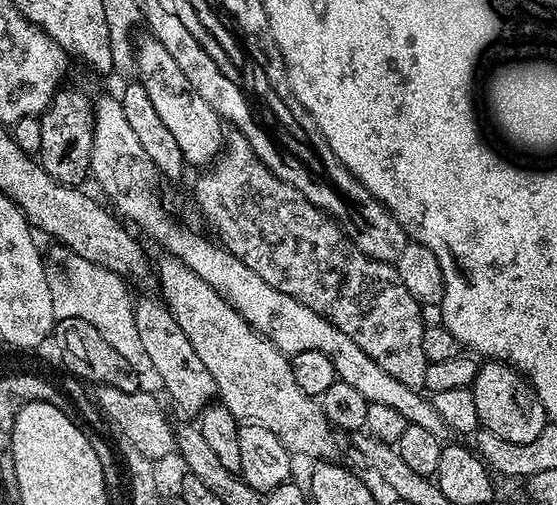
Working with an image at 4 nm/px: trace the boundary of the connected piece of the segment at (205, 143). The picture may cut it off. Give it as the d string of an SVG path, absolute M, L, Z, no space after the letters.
M146 36L142 45L141 42L137 45L136 50L136 70L142 73L140 81L151 97L160 120L164 120L164 124L180 144L180 152L184 152L186 161L191 167L209 167L224 149L222 119L195 90L190 89L188 76L184 76L180 64L172 60L168 48L164 48L164 44L160 44L157 38Z

